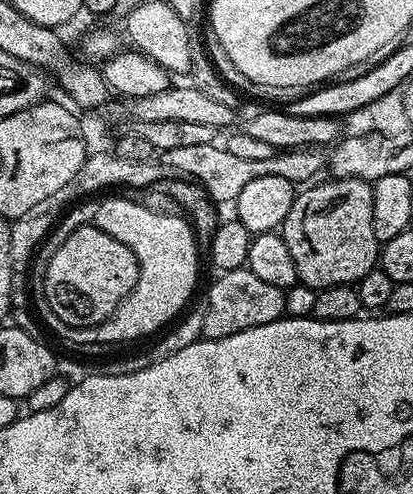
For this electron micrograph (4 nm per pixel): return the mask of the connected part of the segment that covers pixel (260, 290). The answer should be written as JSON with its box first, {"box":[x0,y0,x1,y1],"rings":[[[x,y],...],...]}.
{"box":[200,266,285,339],"rings":[[[248,266],[234,271],[223,271],[209,287],[205,295],[205,312],[201,315],[200,334],[207,339],[231,337],[231,333],[243,333],[243,329],[255,329],[255,325],[267,325],[285,315],[284,290],[255,277]]]}

